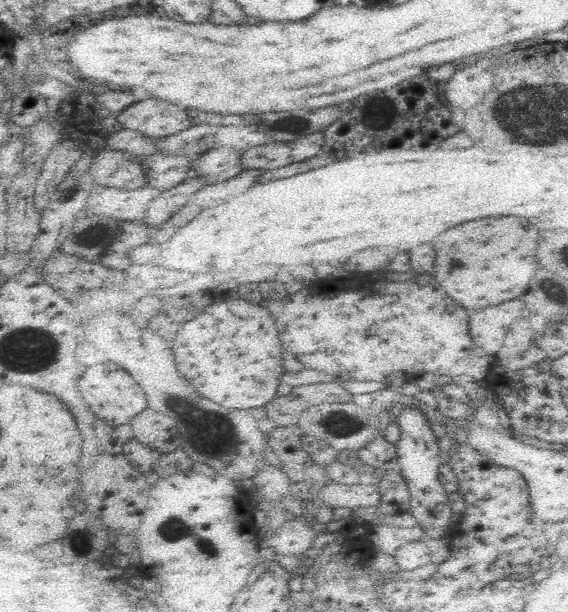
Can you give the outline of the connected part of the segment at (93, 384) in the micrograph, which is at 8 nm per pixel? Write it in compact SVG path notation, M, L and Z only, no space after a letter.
M106 363L106 365L96 365L96 367L88 367L84 373L80 373L80 381L77 381L76 388L82 398L82 402L86 403L86 407L92 407L94 415L97 419L104 419L104 423L108 427L117 425L126 425L132 421L140 411L144 411L147 407L147 399L144 390L136 383L136 380L126 371L116 369L114 363Z

